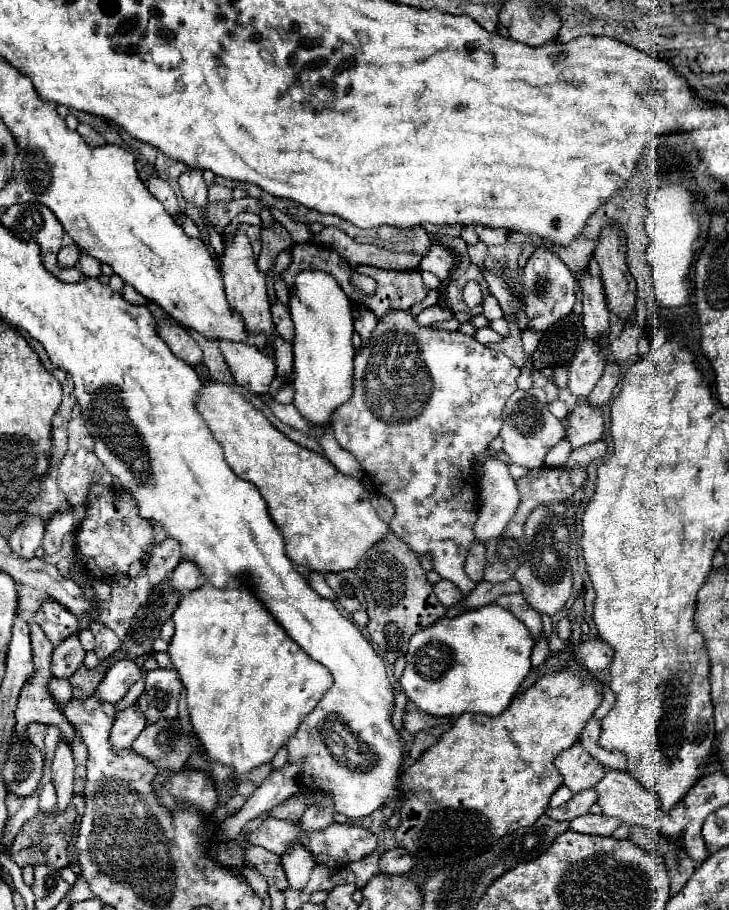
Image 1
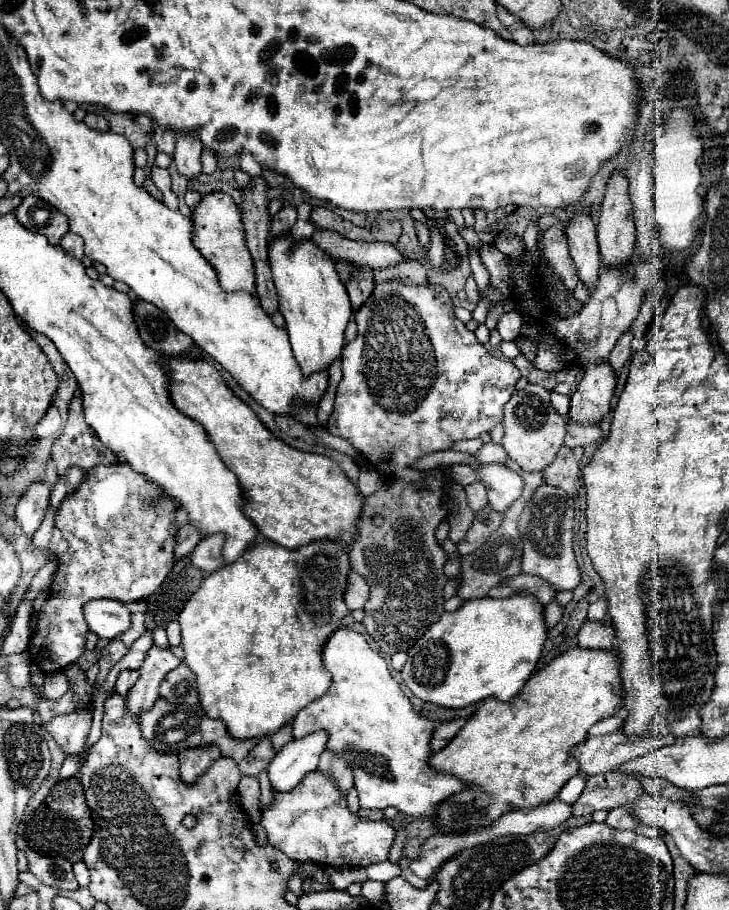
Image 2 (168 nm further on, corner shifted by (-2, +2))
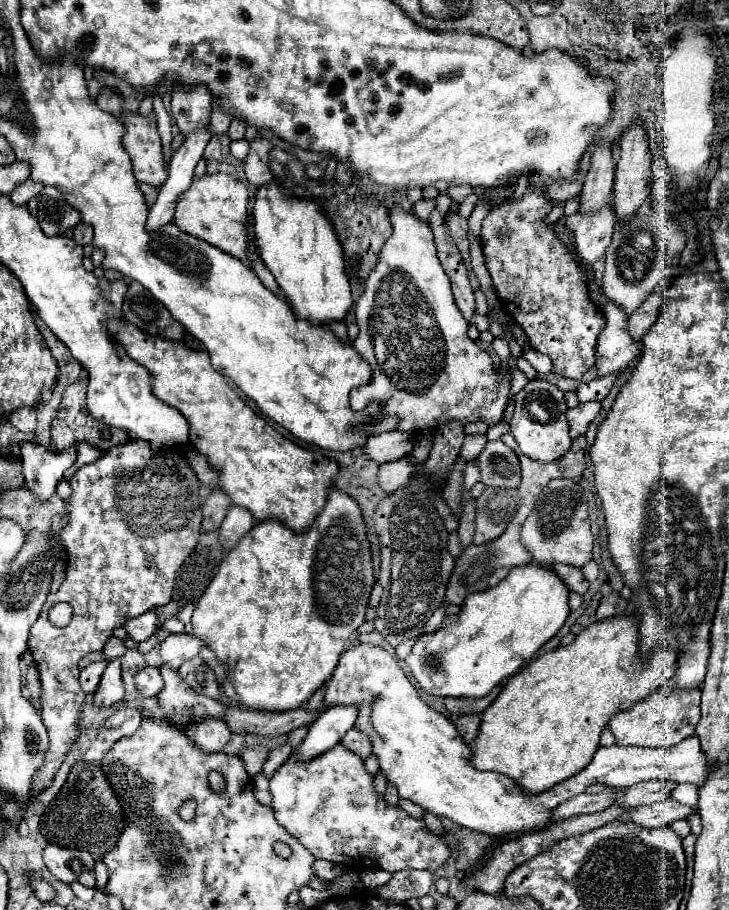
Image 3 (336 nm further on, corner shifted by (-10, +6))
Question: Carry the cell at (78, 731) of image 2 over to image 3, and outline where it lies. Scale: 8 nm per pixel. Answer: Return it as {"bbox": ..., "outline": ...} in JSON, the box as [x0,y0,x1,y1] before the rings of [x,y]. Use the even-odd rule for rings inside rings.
{"bbox":[93,659,125,709],"outline":[[[119,659],[111,661],[101,677],[101,683],[93,695],[93,707],[103,709],[103,707],[111,707],[117,701],[121,701],[125,695],[123,689],[123,681],[121,681],[121,663]]]}

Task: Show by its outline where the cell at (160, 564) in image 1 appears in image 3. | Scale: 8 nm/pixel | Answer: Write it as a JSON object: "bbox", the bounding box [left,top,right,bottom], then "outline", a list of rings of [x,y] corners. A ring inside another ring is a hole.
{"bbox":[201,489,231,533],"outline":[[[221,489],[211,491],[211,495],[207,497],[207,501],[203,503],[203,521],[201,521],[201,531],[209,533],[215,531],[223,517],[227,515],[227,509],[231,507],[231,499],[227,499],[227,495]]]}

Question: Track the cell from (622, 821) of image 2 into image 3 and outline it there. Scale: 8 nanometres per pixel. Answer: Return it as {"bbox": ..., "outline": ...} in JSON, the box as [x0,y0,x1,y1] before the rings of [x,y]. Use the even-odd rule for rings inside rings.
{"bbox":[629,797,695,827],"outline":[[[667,797],[653,805],[635,807],[629,811],[629,821],[645,827],[665,827],[675,819],[685,819],[687,815],[695,813],[695,809],[677,803],[673,797]]]}

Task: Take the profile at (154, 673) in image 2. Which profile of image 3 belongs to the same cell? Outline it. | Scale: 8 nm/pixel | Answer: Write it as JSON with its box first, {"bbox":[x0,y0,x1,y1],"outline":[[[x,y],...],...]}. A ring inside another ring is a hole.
{"bbox":[159,635,203,669],"outline":[[[169,635],[159,643],[159,653],[163,659],[165,667],[171,669],[179,669],[181,663],[185,663],[187,659],[195,657],[199,653],[199,649],[203,647],[203,641],[193,637],[193,635]]]}

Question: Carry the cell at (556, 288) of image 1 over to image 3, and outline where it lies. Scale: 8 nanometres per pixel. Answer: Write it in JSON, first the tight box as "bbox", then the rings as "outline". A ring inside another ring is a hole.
{"bbox":[567,205,615,265],"outline":[[[611,205],[603,207],[597,215],[573,213],[571,217],[567,217],[567,229],[575,237],[575,251],[581,263],[593,265],[605,255],[605,249],[611,243],[613,227],[615,213]]]}

